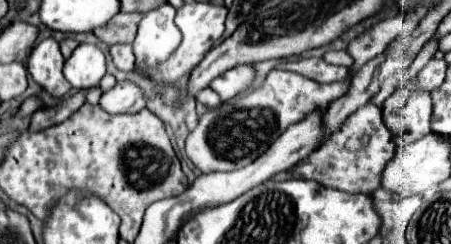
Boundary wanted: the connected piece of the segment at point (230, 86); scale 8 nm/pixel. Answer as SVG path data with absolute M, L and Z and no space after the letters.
M238 65L226 71L224 75L220 75L218 79L214 79L210 87L222 97L222 101L230 101L234 95L238 95L250 85L252 77L254 77L254 69L250 65Z

